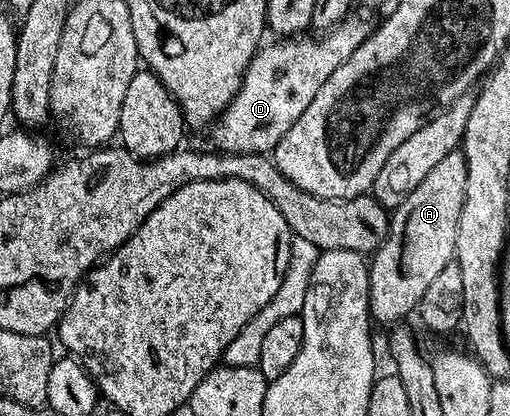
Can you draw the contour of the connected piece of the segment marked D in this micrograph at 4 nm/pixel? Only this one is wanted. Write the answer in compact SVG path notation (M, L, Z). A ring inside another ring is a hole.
M349 17L342 20L331 31L321 34L317 43L312 39L304 39L308 37L288 37L283 41L272 41L276 43L270 44L269 47L268 44L261 46L250 61L244 79L236 90L236 95L219 116L218 124L220 123L220 131L224 134L223 150L233 155L259 155L275 152L280 138L295 125L298 117L302 117L302 113L308 108L310 101L314 101L318 89L322 89L330 73L334 73L338 65L346 62L363 45L369 34L370 27L368 28L366 20Z

